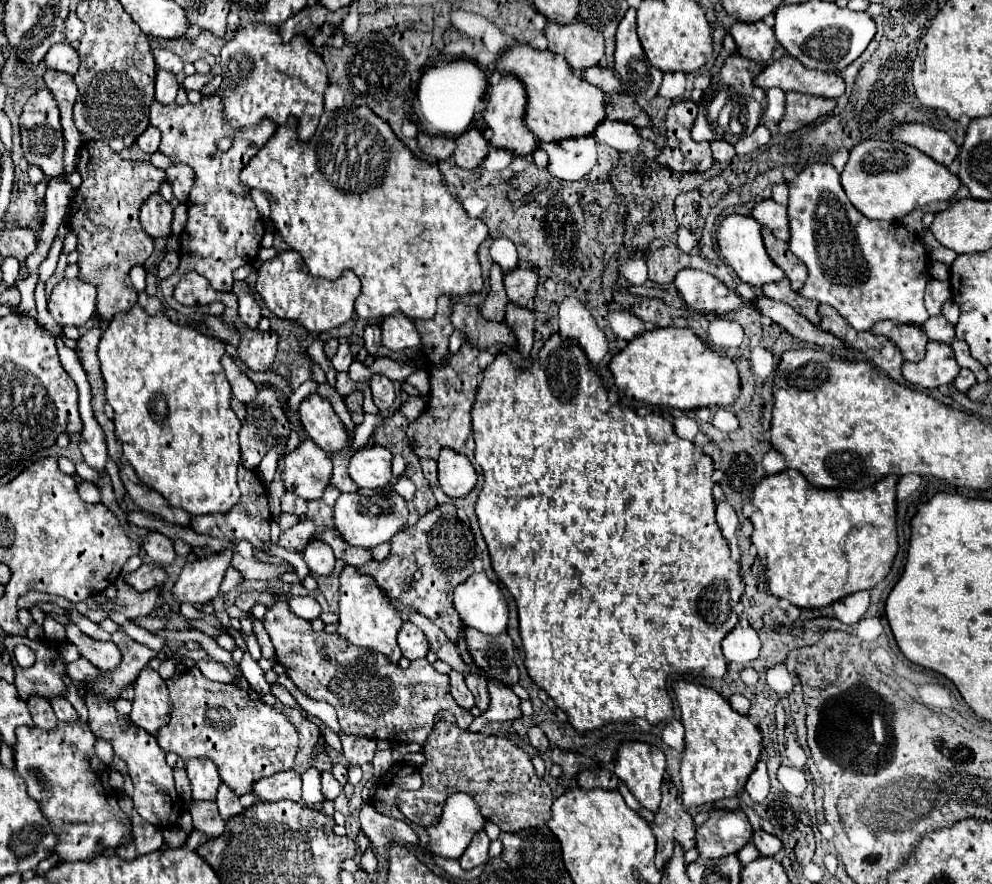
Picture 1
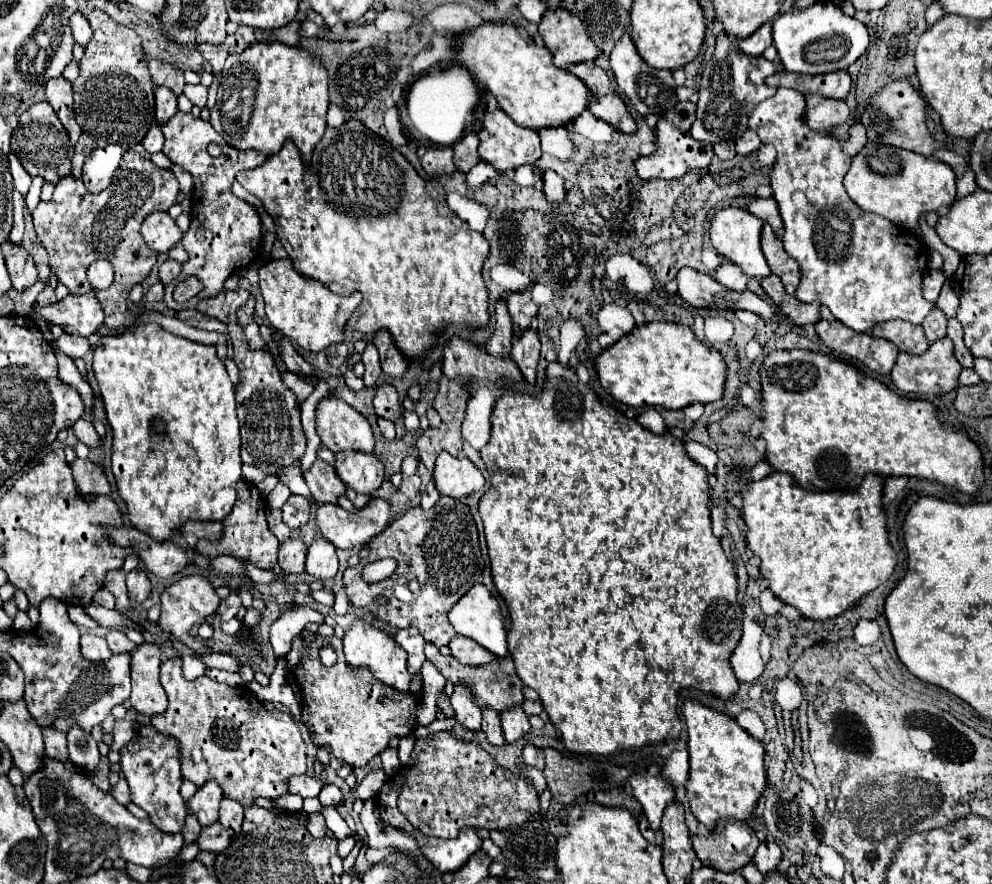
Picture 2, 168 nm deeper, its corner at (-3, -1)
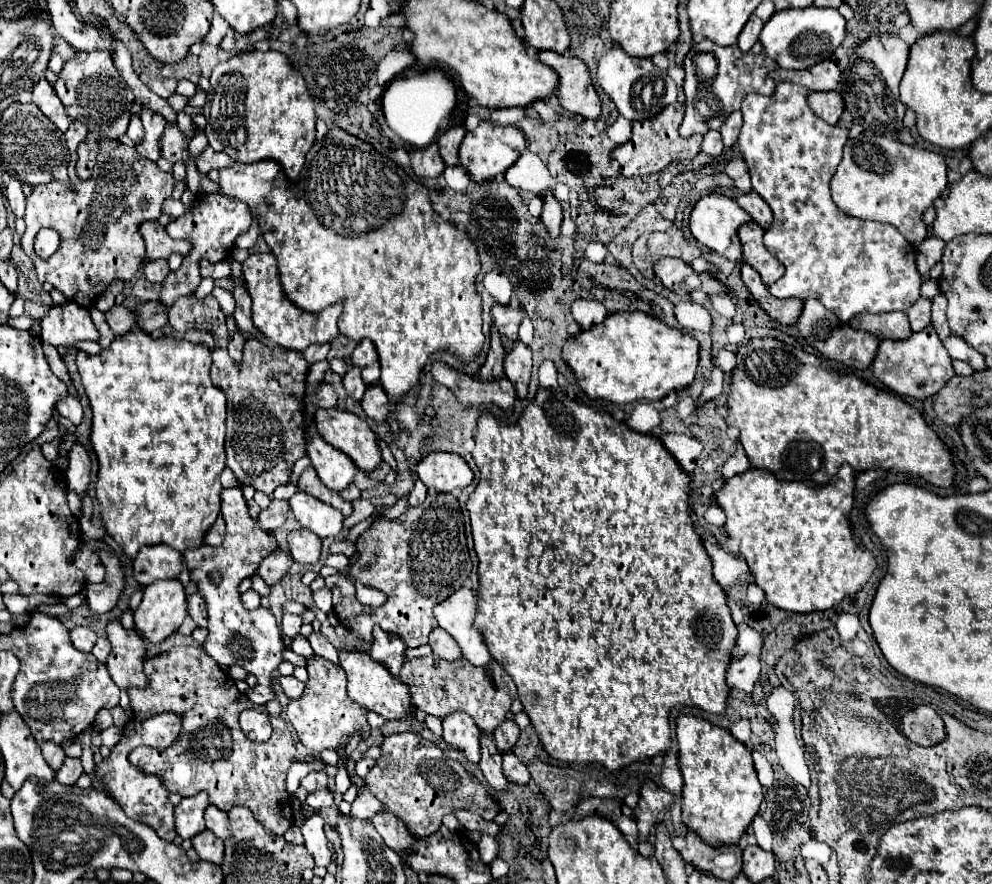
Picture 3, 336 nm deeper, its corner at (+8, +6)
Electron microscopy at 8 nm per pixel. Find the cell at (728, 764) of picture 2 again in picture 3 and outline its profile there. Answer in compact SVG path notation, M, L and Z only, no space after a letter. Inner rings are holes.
M680 713L676 719L678 761L684 775L682 787L682 821L688 829L696 831L710 845L738 843L754 815L760 811L762 785L758 783L750 749L740 743L730 731L694 717Z

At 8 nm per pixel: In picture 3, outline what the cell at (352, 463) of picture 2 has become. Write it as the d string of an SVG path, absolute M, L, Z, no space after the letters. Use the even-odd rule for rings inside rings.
M320 435L306 445L306 453L312 459L312 465L320 481L334 491L346 489L358 473L358 467L354 465L354 461L350 461L346 453L340 453L330 443L326 443Z

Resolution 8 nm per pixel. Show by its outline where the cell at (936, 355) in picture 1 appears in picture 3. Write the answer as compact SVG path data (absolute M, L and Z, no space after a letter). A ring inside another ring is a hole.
M932 325L920 333L912 333L904 341L882 341L878 355L872 363L872 371L888 389L914 399L926 399L930 395L936 395L954 375L952 359L938 335L934 333Z

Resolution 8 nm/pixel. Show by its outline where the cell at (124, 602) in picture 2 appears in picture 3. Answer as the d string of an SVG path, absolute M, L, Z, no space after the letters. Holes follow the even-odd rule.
M82 543L76 557L74 557L76 567L80 567L86 575L88 583L102 583L104 581L104 565L100 561L100 557L86 545Z

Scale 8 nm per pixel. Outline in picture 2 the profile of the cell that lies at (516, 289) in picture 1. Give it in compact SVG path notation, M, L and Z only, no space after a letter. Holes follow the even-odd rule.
M525 290L525 292L509 294L505 302L507 302L507 310L513 320L513 332L515 336L521 336L531 326L531 320L537 314L537 306L531 300L531 292Z

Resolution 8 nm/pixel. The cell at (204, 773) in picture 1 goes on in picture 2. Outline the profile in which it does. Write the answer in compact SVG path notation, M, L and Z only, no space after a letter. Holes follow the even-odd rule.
M209 782L203 788L199 788L197 794L187 802L187 806L195 814L199 826L209 826L209 824L217 822L217 816L219 816L217 812L219 812L221 798L223 798L221 788L213 782Z

